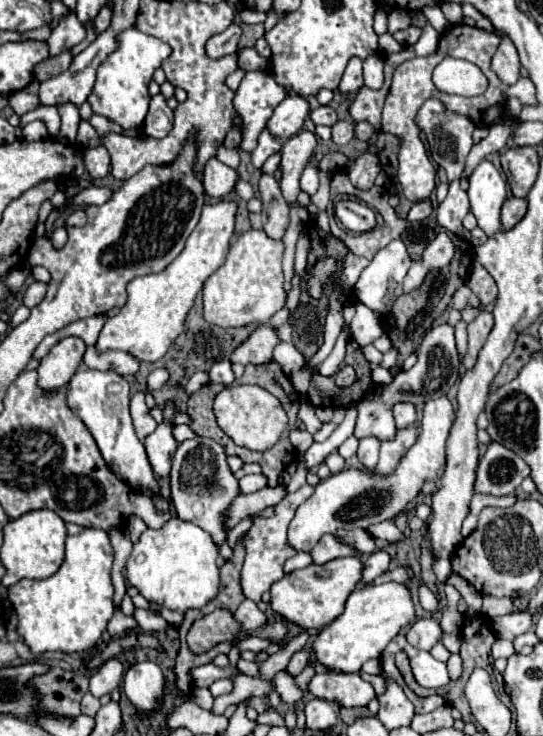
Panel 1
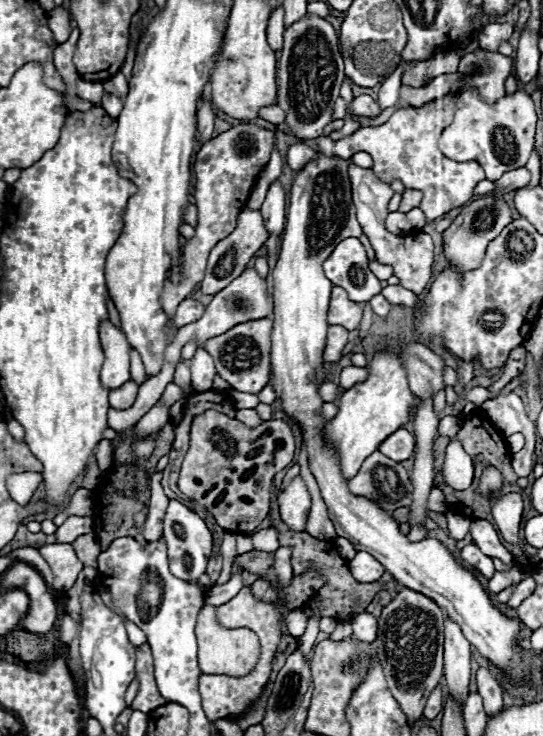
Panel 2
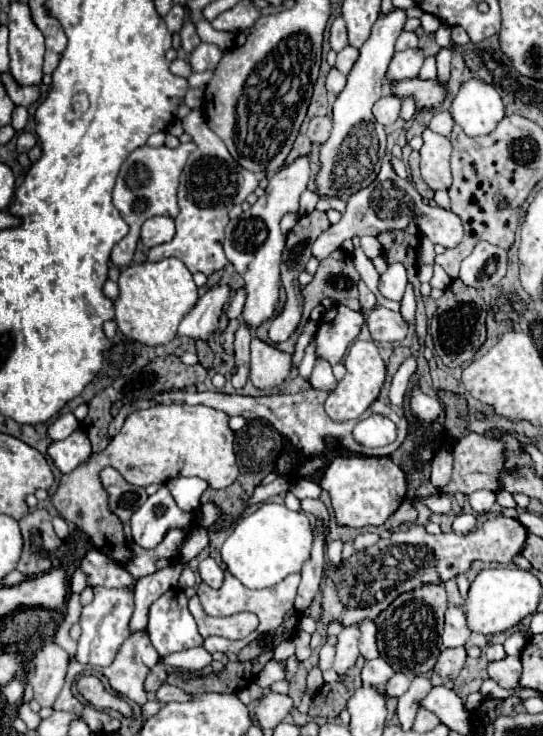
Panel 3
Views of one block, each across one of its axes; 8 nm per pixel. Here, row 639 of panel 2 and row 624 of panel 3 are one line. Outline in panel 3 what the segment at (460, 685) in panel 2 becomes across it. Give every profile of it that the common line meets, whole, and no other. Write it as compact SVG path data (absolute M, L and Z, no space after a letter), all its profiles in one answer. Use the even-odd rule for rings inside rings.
M448 608L442 644L446 648L458 648L458 646L466 646L468 638L470 638L470 632L466 628L466 618L462 608Z

